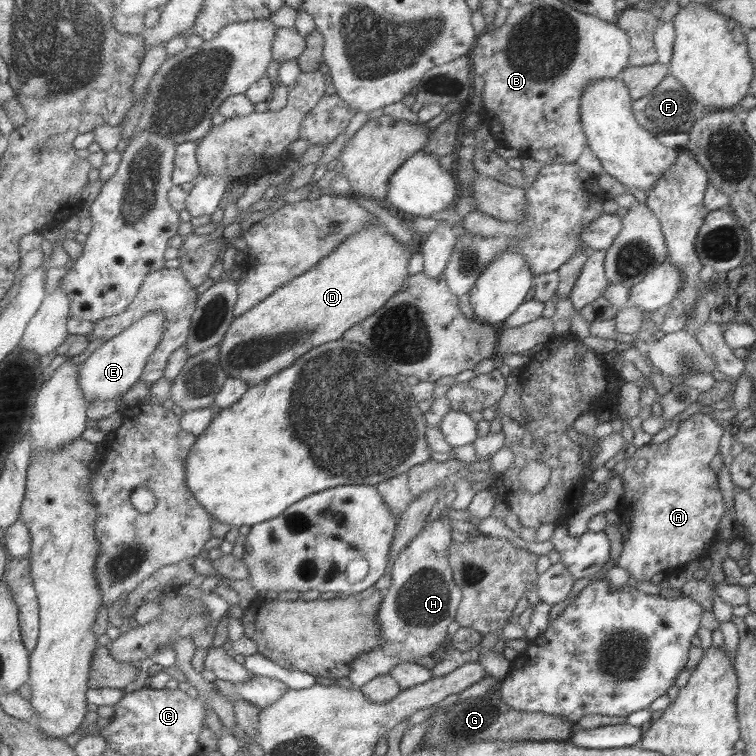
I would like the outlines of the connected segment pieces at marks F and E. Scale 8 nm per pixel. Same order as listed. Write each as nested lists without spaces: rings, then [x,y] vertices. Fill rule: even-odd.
[[[666,75],[658,86],[653,88],[652,93],[632,102],[631,111],[639,126],[654,135],[661,135],[665,133],[673,134],[673,132],[686,133],[694,121],[703,115],[705,110],[695,103],[695,100],[675,78]]]
[[[150,313],[135,325],[131,325],[127,330],[124,330],[120,335],[108,340],[104,346],[95,350],[93,355],[81,365],[81,390],[85,392],[85,398],[88,402],[97,400],[113,400],[117,396],[123,396],[131,390],[131,386],[139,381],[141,375],[145,373],[145,369],[149,364],[149,357],[157,352],[157,346],[161,345],[161,341],[165,338],[165,329],[167,322],[162,313]]]

